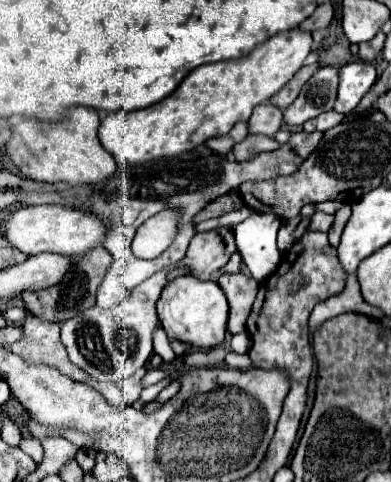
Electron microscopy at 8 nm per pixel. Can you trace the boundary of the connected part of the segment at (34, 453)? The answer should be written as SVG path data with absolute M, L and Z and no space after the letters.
M32 436L22 438L20 448L22 448L22 450L24 450L32 460L36 460L36 462L40 462L40 460L42 460L42 456L44 456L44 450L42 450L40 442L38 442L36 438L32 438Z

